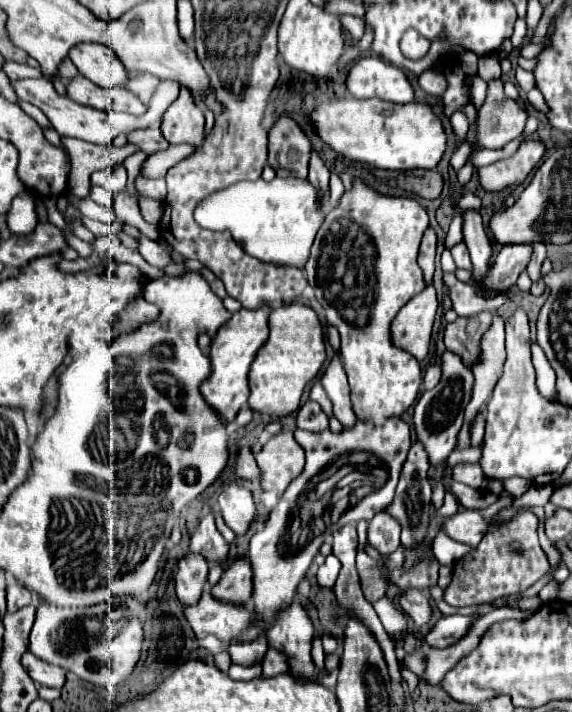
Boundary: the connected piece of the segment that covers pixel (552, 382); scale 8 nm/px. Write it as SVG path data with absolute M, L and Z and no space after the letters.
M532 342L532 362L534 362L534 368L536 368L536 386L538 386L538 392L546 398L546 400L552 400L554 398L554 392L556 392L556 374L554 370L550 368L542 348Z

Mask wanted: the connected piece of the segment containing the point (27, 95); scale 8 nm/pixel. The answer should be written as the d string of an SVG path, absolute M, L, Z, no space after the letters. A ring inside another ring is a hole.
M14 80L12 88L16 92L16 96L20 100L26 100L34 106L38 106L50 120L50 124L58 130L60 136L70 136L70 138L80 138L92 144L100 144L104 148L108 148L112 144L112 140L122 134L122 132L130 132L142 126L140 118L130 116L130 114L118 114L118 112L104 112L104 110L96 110L96 108L88 108L88 106L80 106L76 102L72 102L68 96L60 96L54 86L44 80Z

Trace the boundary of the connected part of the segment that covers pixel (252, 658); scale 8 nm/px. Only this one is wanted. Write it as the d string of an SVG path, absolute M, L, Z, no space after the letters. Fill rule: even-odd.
M260 636L258 640L254 642L244 642L244 644L238 644L238 642L232 642L228 646L228 652L230 652L230 658L234 664L240 664L240 666L252 666L256 660L260 662L264 652L268 648L268 642L264 636Z

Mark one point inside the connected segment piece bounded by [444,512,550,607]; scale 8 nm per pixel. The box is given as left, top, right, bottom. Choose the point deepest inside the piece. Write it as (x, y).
(492, 571)

